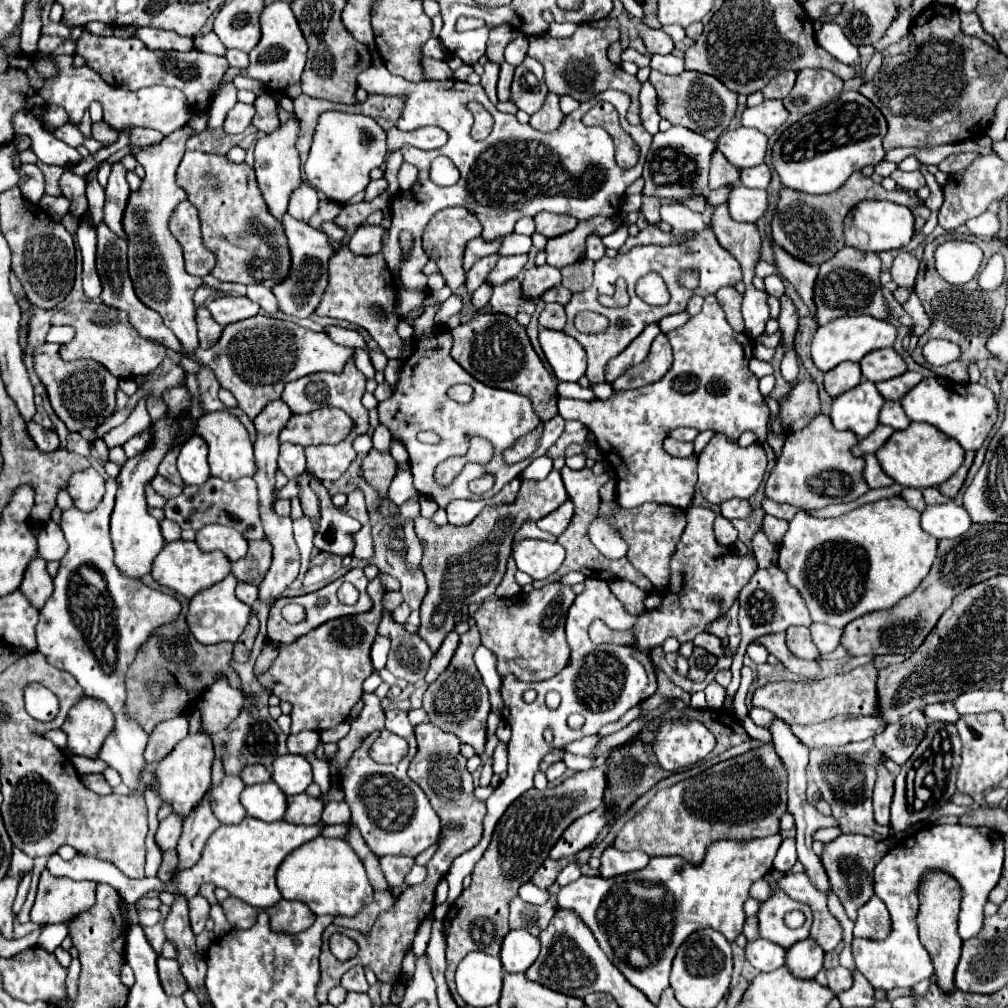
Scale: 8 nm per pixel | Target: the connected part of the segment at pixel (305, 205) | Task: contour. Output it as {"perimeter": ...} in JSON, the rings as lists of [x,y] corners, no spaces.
{"perimeter":[[[301,183],[299,189],[295,189],[291,193],[291,199],[289,199],[289,213],[297,219],[303,219],[307,221],[315,211],[317,211],[317,191],[307,185],[307,183]]]}

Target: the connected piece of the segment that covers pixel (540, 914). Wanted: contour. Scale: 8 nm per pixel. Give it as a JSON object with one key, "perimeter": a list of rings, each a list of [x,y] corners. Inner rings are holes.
{"perimeter":[[[553,883],[549,887],[551,897],[547,899],[545,905],[529,905],[523,903],[519,897],[515,897],[509,905],[509,925],[511,929],[527,929],[531,935],[539,937],[539,933],[549,925],[553,915],[557,913],[557,893],[559,893],[559,883]]]}

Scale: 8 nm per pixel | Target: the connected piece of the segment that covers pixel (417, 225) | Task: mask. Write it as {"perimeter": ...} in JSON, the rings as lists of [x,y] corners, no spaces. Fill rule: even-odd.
{"perimeter":[[[373,59],[371,67],[365,69],[357,83],[367,93],[385,95],[385,97],[401,97],[403,99],[403,113],[397,121],[397,127],[403,131],[419,129],[425,125],[435,125],[447,131],[449,141],[433,151],[423,151],[411,145],[401,147],[403,159],[419,169],[419,177],[413,183],[407,203],[401,203],[401,193],[397,193],[391,201],[391,227],[383,235],[383,255],[387,265],[399,271],[399,279],[403,287],[409,289],[427,289],[427,277],[421,273],[429,257],[421,247],[421,235],[429,219],[443,207],[463,205],[469,213],[473,213],[479,223],[483,225],[483,237],[487,241],[495,237],[505,237],[513,233],[515,223],[521,217],[535,217],[541,211],[551,213],[567,213],[577,219],[589,219],[595,215],[615,217],[621,211],[621,197],[625,189],[641,177],[643,163],[651,145],[651,135],[643,127],[635,127],[627,123],[625,113],[629,109],[629,97],[617,91],[603,91],[593,99],[579,105],[577,111],[563,117],[561,125],[555,131],[543,133],[533,129],[529,123],[519,123],[515,115],[501,113],[497,107],[487,99],[481,85],[469,85],[465,81],[419,81],[409,83],[403,77],[391,75],[381,59]],[[469,101],[479,101],[495,119],[493,133],[483,139],[475,141],[471,137],[471,119],[465,121],[465,107]],[[595,101],[609,101],[619,117],[621,125],[641,147],[641,159],[633,169],[621,169],[613,157],[613,139],[601,127],[585,127],[581,125],[581,115],[589,111]],[[445,155],[449,157],[461,173],[461,179],[453,187],[437,187],[429,181],[429,163],[433,157]],[[401,231],[409,231],[413,235],[413,245],[409,253],[401,249],[399,235]]]}

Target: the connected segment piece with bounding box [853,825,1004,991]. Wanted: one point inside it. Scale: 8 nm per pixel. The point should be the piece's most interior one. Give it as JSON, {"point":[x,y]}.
{"point":[974,856]}

